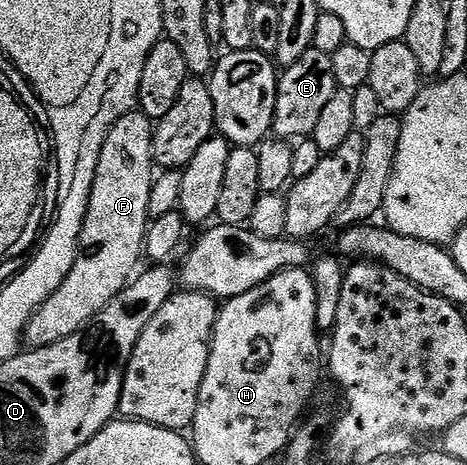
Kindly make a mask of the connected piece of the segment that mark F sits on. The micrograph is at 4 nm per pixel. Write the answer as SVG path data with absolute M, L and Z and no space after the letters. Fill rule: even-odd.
M139 110L128 112L109 127L99 154L99 166L95 166L95 182L71 274L63 278L63 286L59 286L47 302L33 311L23 337L30 349L55 346L55 342L84 328L85 323L115 298L115 294L128 286L138 271L137 263L143 260L145 251L145 231L151 223L149 203L155 179L151 150L154 127L154 121L148 120Z

